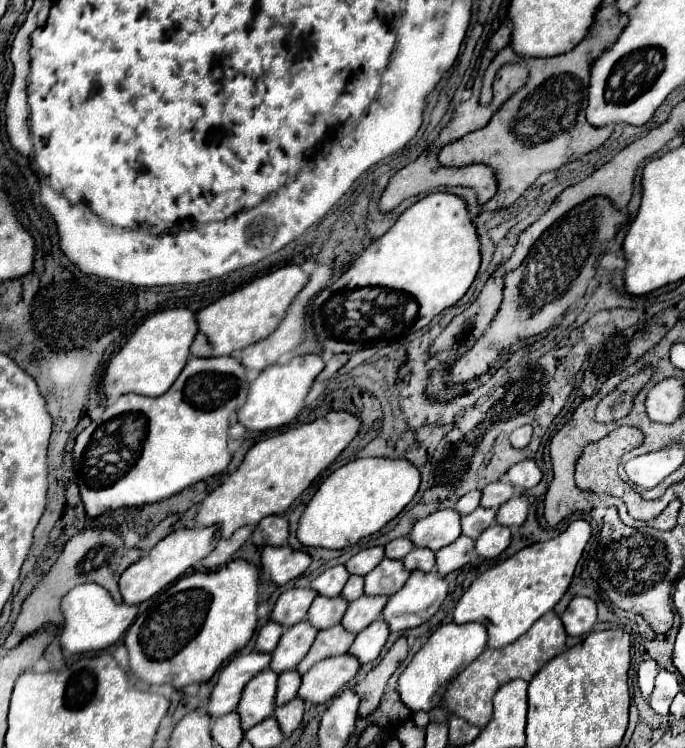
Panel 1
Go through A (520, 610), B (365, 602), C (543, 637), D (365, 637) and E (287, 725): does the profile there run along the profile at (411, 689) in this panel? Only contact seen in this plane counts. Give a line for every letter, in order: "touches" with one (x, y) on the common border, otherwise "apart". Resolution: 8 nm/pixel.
A: touches (475, 622)
B: apart
C: touches (455, 677)
D: apart
E: apart

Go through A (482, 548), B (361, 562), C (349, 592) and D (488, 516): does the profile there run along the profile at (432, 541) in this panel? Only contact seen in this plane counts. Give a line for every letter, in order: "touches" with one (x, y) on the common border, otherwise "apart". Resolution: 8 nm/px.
A: apart
B: apart
C: apart
D: touches (460, 524)

